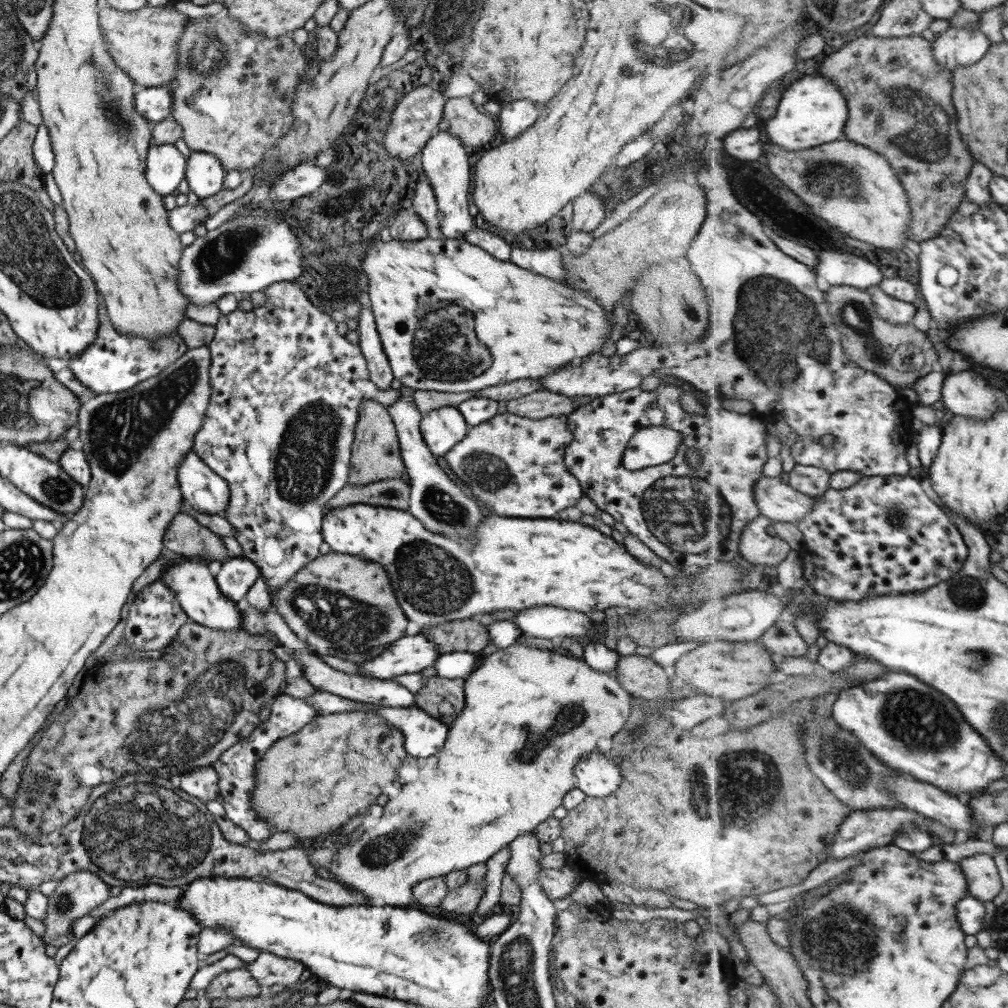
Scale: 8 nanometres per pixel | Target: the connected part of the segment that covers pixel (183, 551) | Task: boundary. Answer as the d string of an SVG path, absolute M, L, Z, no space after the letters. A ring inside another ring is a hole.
M180 512L170 522L163 545L176 554L186 557L198 556L208 562L214 560L224 562L230 559L222 538L214 532L208 531L187 513Z

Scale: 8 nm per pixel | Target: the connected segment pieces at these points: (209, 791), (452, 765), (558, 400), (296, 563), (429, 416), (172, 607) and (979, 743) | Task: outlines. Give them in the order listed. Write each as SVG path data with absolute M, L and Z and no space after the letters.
M212 765L198 766L191 772L180 775L180 788L201 801L221 800L219 776Z
M520 637L514 645L482 657L482 663L465 680L465 705L458 718L455 718L455 725L449 729L446 743L437 755L421 760L420 776L416 778L416 782L406 784L408 788L414 786L418 790L408 790L408 788L402 786L400 794L386 802L386 808L384 808L377 825L365 829L357 840L343 842L335 858L327 864L328 870L334 874L335 881L338 884L343 884L351 890L357 890L357 892L369 898L376 906L406 907L410 905L413 898L413 888L420 881L434 877L444 877L449 872L466 869L473 864L484 863L495 852L509 846L519 833L530 833L541 822L552 817L554 810L563 804L564 795L577 787L575 766L580 762L583 755L594 750L604 751L617 732L622 730L633 710L632 698L614 675L594 670L590 668L590 665L584 659L570 656L559 649L550 651L548 649L538 649L526 645L526 643L519 643Z
M540 390L507 401L507 411L531 419L569 415L575 411L575 397Z
M275 282L267 286L263 292L266 301L260 307L254 307L252 311L240 311L236 309L230 314L220 315L215 324L215 337L208 344L211 352L211 365L209 370L213 392L210 395L204 422L194 435L192 450L202 462L206 463L215 474L227 482L230 488L230 506L227 507L223 518L234 525L234 538L240 543L244 552L243 556L258 565L260 574L266 580L268 593L274 595L292 577L304 568L309 562L318 558L318 548L324 542L321 531L321 523L324 519L323 510L326 504L348 484L350 474L351 446L355 439L355 426L359 419L359 408L365 398L374 402L380 402L387 408L397 401L399 397L398 385L391 392L382 392L370 380L367 360L363 357L359 345L348 342L344 336L336 331L337 322L332 320L330 314L321 310L320 306L314 306L310 299L302 292L302 288L294 282Z
M456 406L429 411L423 415L419 424L424 442L436 457L444 457L466 436L469 427Z
M155 580L143 589L138 592L129 607L128 617L124 622L124 633L118 645L129 646L138 657L158 659L163 655L163 648L173 642L180 628L190 621L190 618L180 607L174 592L169 590L163 580Z
M902 672L890 678L878 678L856 687L846 688L832 711L832 715L846 730L856 734L874 755L888 762L889 766L920 781L935 784L955 796L962 793L985 792L986 788L989 789L995 782L1007 777L1004 770L1007 760L996 754L989 740L966 720L964 714L960 714L956 702L913 674Z

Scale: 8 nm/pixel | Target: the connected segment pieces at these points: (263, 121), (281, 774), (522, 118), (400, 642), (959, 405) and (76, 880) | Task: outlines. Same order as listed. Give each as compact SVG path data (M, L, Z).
M216 16L208 18L188 18L187 28L183 30L181 37L176 43L176 54L178 54L178 64L180 72L174 81L178 80L178 87L171 90L173 94L173 111L171 118L184 130L184 142L190 147L191 151L204 151L212 153L216 158L221 160L226 170L252 170L262 162L263 156L269 153L275 144L285 135L288 130L294 126L294 115L291 113L294 95L297 94L297 84L305 75L307 63L305 56L301 52L301 48L293 41L290 35L282 35L276 38L268 38L262 34L250 32L238 19L216 18Z
M348 711L327 715L320 714L300 730L294 732L294 734L278 740L278 742L274 742L274 744L266 750L264 756L257 762L255 766L255 789L251 796L251 807L255 810L255 815L257 814L261 820L269 822L277 832L291 832L296 838L301 838L301 840L319 841L331 835L333 832L340 831L348 820L352 820L354 816L364 814L368 806L376 804L376 798L380 796L382 788L384 788L388 782L394 782L394 777L398 774L398 768L402 766L402 762L404 762L406 756L408 756L408 753L404 748L404 738L401 732L393 724L390 724L376 713L368 711Z
M529 100L505 103L501 112L495 116L498 124L497 142L511 141L534 125L541 114L542 107Z
M407 633L383 649L376 658L359 662L356 674L390 680L401 674L420 673L432 667L439 655L437 646L424 634Z
M966 370L947 377L944 385L944 400L949 410L981 421L992 418L1001 408L1000 396L984 378Z
M79 870L73 872L58 882L56 889L48 897L48 908L46 916L41 920L46 926L42 941L47 945L59 949L65 944L74 941L74 933L71 929L72 923L83 916L89 915L94 908L98 908L100 904L104 904L109 897L110 887L107 882L102 882L97 874L91 873L89 870Z

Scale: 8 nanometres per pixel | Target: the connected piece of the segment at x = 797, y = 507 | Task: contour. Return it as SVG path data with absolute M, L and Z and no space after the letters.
M786 476L762 477L757 485L757 502L762 515L775 520L798 524L814 512L816 497L793 488Z

